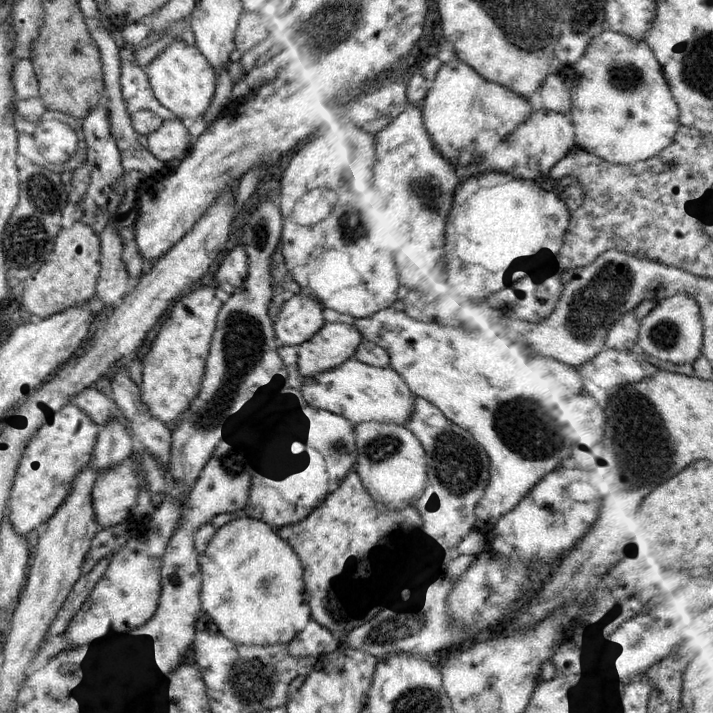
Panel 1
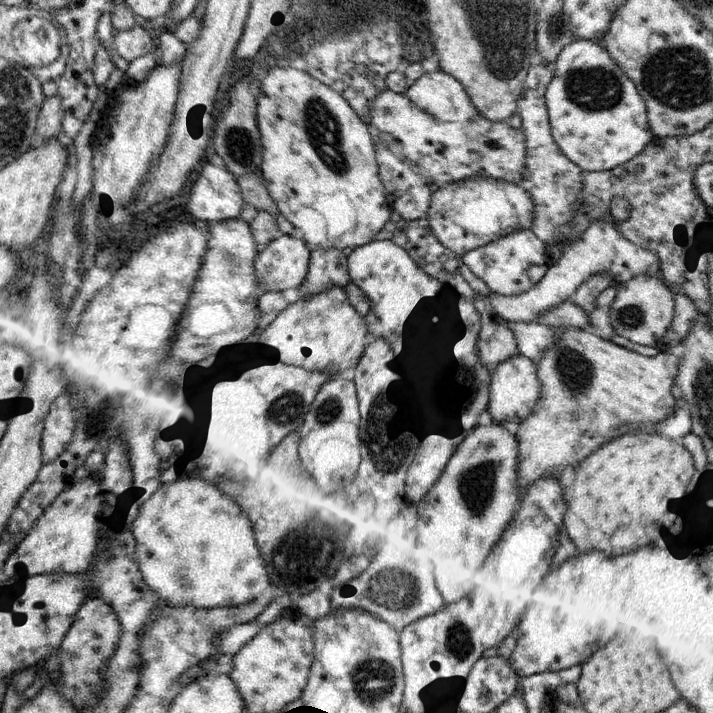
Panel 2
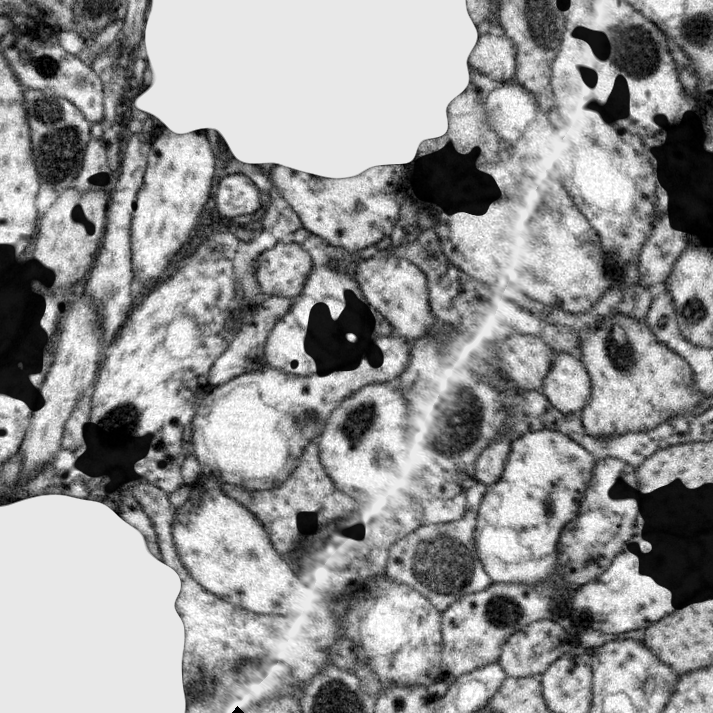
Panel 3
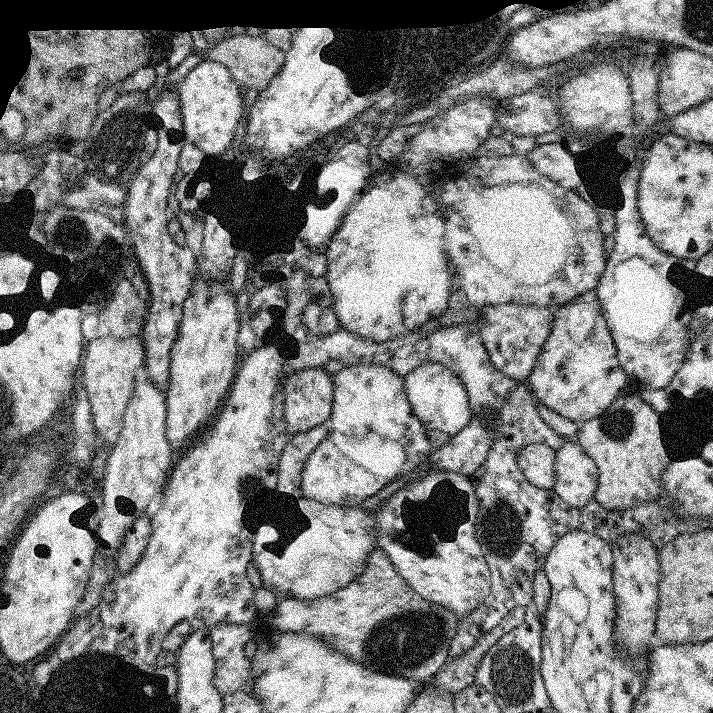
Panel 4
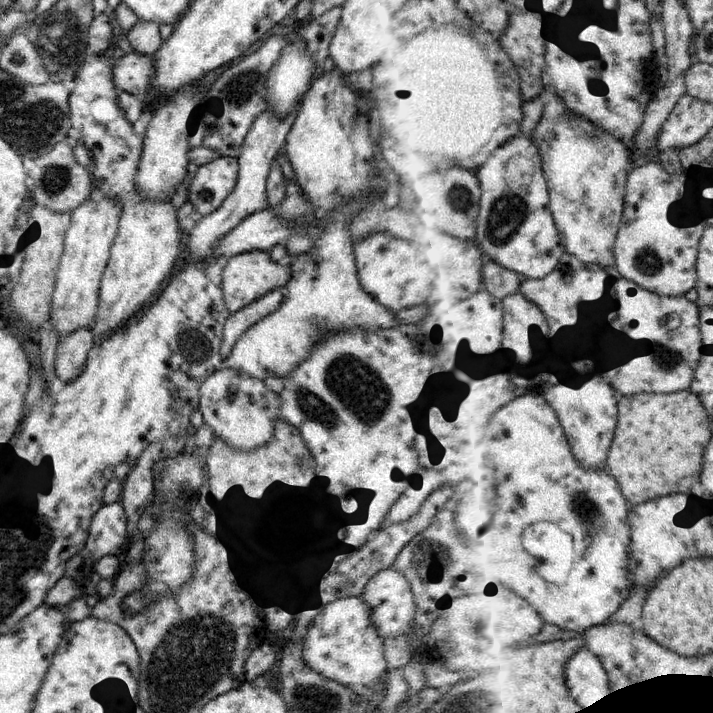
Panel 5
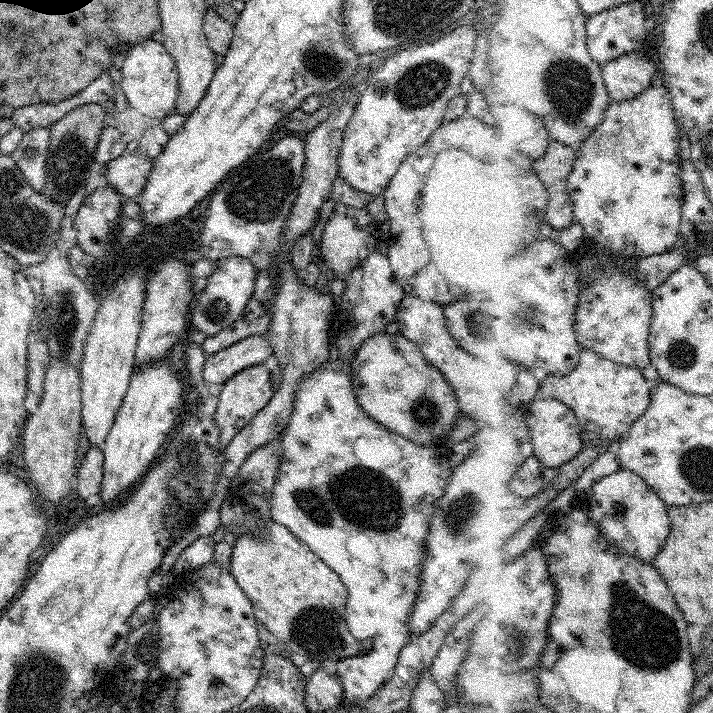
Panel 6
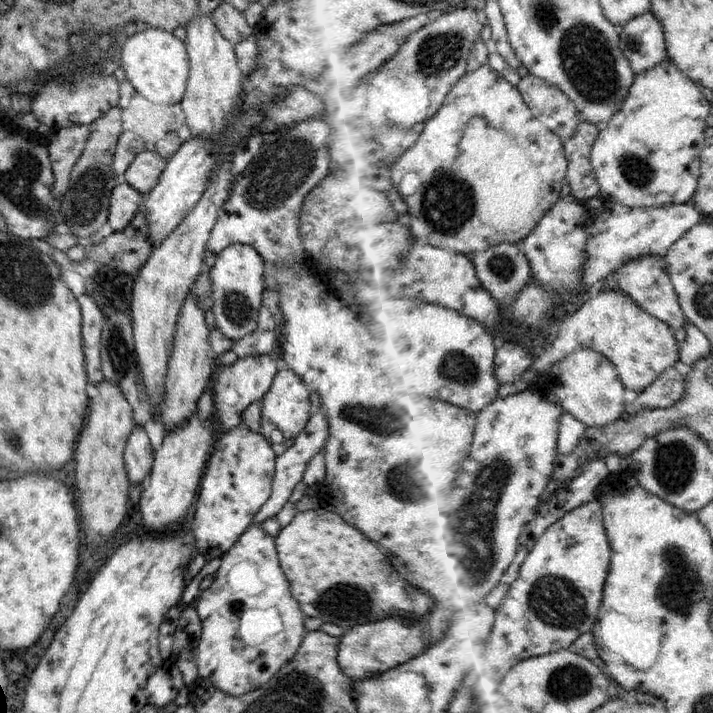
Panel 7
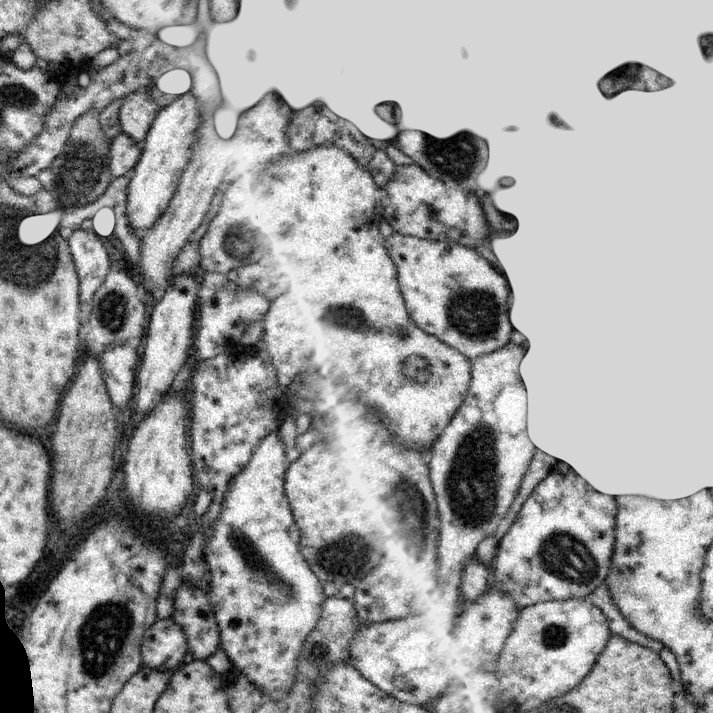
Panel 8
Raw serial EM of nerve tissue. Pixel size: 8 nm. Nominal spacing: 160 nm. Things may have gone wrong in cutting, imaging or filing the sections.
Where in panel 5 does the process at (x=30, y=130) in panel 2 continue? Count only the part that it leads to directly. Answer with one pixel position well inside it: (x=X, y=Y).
(x=31, y=119)

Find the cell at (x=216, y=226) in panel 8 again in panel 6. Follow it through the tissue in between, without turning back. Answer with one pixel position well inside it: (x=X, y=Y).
(x=232, y=285)

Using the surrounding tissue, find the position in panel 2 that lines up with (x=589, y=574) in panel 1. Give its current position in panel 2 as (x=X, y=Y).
(x=500, y=548)

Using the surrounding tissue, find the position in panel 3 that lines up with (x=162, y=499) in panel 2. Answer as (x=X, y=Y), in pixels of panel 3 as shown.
(x=183, y=500)

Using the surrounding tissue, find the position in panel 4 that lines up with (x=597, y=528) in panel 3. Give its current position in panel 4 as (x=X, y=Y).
(x=624, y=643)

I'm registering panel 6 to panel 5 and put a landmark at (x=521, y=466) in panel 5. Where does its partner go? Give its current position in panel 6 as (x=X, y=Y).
(x=564, y=584)

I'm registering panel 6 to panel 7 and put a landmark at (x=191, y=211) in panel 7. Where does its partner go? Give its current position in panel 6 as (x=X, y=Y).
(x=169, y=216)

